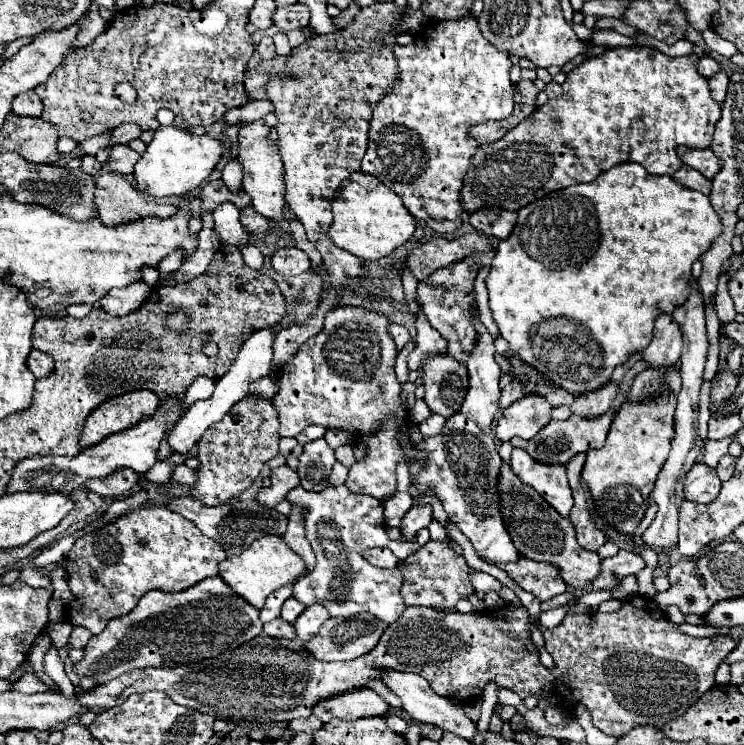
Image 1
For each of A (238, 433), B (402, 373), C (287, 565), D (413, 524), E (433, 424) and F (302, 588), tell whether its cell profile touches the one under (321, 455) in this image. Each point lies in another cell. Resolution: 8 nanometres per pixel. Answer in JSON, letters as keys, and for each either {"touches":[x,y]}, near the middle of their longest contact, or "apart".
{"A":"apart","B":"apart","C":"apart","D":"apart","E":"apart","F":{"touches":[313,491]}}

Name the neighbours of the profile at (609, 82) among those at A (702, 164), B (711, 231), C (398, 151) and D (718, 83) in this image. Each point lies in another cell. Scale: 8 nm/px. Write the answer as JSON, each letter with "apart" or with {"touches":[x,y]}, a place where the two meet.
{"A":{"touches":[688,147]},"B":{"touches":[596,177]},"C":{"touches":[463,182]},"D":{"touches":[710,93]}}

